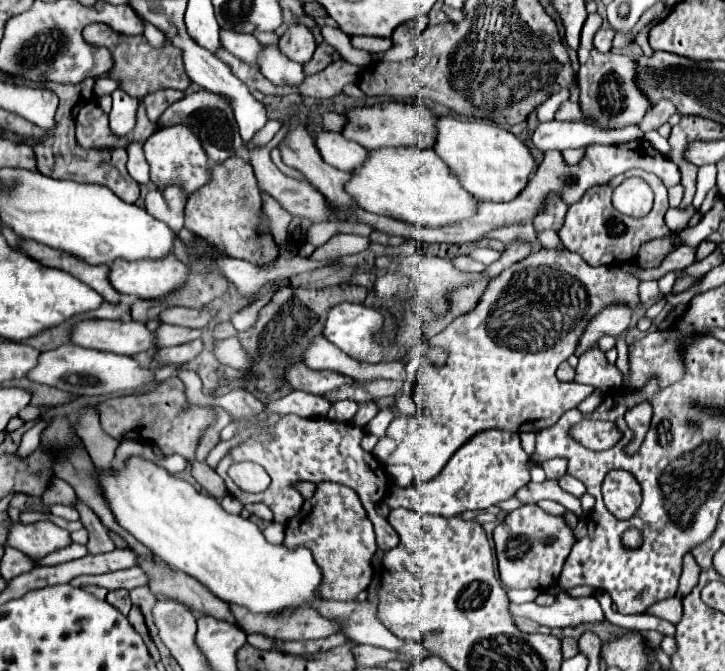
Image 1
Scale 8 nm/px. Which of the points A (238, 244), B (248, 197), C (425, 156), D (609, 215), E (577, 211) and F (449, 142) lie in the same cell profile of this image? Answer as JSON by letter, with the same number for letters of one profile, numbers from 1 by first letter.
{"A":1,"B":1,"C":2,"D":3,"E":3,"F":4}

